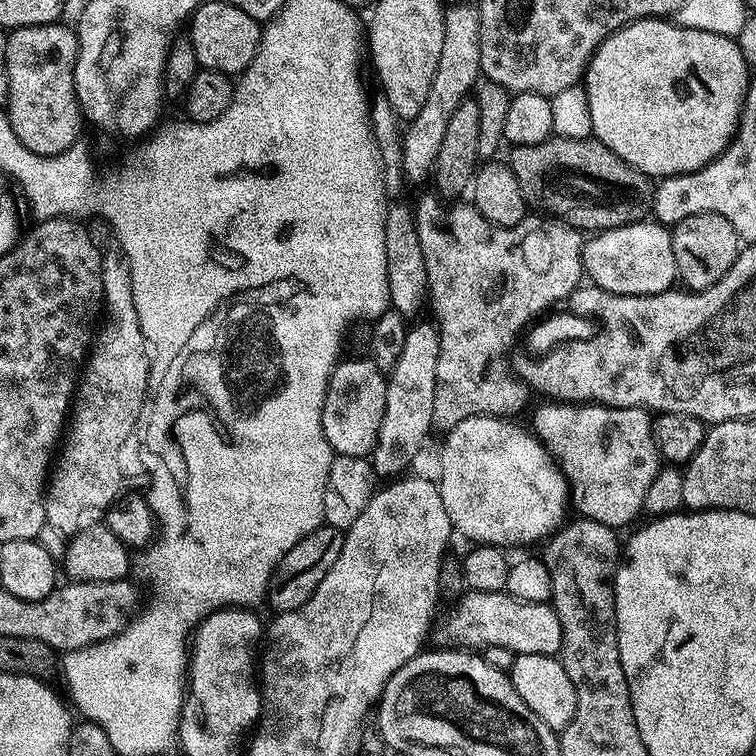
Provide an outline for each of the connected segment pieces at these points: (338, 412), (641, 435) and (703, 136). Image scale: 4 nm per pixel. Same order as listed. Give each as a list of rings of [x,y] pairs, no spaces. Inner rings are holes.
[[[344,358],[333,368],[322,406],[322,430],[326,434],[326,442],[330,442],[335,455],[371,457],[372,450],[378,442],[382,414],[386,410],[387,385],[385,373],[381,372],[380,367],[370,358]]]
[[[556,402],[552,406],[541,410],[535,431],[539,433],[540,444],[559,465],[559,471],[567,481],[571,507],[576,507],[583,519],[621,530],[644,512],[646,490],[650,490],[650,482],[654,482],[662,467],[652,438],[653,417],[643,408],[607,408],[604,404],[591,402]]]
[[[649,18],[647,20],[636,20],[633,24],[627,24],[624,28],[619,28],[617,32],[610,34],[600,43],[588,61],[588,68],[584,71],[582,87],[590,108],[592,136],[601,140],[610,151],[618,154],[618,158],[622,158],[630,166],[634,166],[644,176],[663,178],[698,170],[724,152],[724,149],[728,147],[736,134],[736,127],[740,125],[740,111],[744,108],[744,95],[748,92],[749,79],[748,63],[742,58],[742,50],[733,37],[710,34],[710,30],[683,28],[681,24],[677,24],[668,18]]]

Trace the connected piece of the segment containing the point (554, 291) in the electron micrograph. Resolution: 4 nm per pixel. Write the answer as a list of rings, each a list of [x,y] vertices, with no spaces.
[[[432,192],[414,200],[418,242],[422,242],[422,258],[426,258],[428,296],[440,334],[432,419],[437,429],[447,430],[471,416],[515,417],[515,412],[528,402],[529,385],[512,373],[510,365],[496,363],[511,350],[516,335],[524,327],[523,332],[537,317],[547,313],[551,304],[567,301],[571,292],[581,287],[585,275],[585,237],[566,223],[536,214],[518,222],[518,226],[499,228],[486,222],[471,202],[447,204],[443,195]]]

